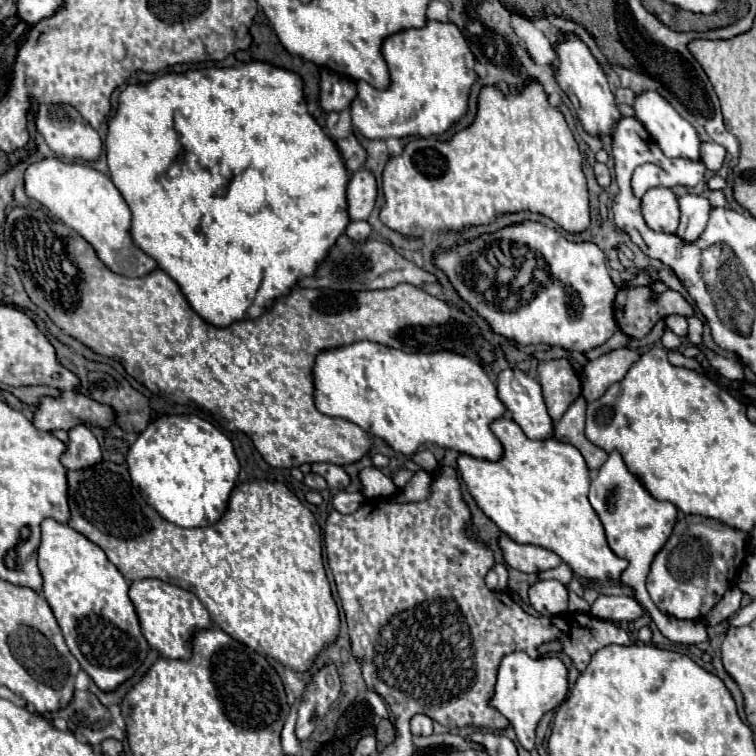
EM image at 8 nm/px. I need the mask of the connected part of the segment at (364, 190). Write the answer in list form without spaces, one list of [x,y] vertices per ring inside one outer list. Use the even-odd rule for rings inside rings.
[[[363,167],[357,173],[353,173],[347,185],[349,219],[351,221],[367,219],[369,213],[373,211],[375,197],[377,197],[377,185],[375,185],[375,177],[371,175],[371,171]]]

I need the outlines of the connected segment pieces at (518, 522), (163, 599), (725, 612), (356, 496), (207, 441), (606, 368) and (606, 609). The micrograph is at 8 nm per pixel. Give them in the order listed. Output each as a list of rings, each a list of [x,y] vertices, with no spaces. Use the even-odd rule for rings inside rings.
[[[499,417],[491,423],[491,431],[503,445],[503,455],[499,461],[477,459],[471,455],[457,457],[457,469],[467,485],[467,491],[473,495],[477,507],[513,541],[541,545],[553,553],[557,553],[575,575],[593,579],[593,581],[617,581],[625,571],[627,561],[619,559],[605,541],[603,525],[593,511],[587,493],[589,493],[589,469],[585,465],[583,455],[569,443],[561,443],[557,439],[529,439],[521,431],[521,427],[511,417]]]
[[[141,579],[133,581],[129,587],[129,599],[135,605],[141,631],[147,643],[157,649],[163,657],[171,659],[189,659],[191,655],[191,639],[197,631],[211,627],[211,617],[201,601],[187,589],[181,589],[171,583],[163,583],[161,579]]]
[[[739,587],[729,589],[729,593],[725,593],[725,597],[707,615],[707,625],[717,625],[717,623],[729,619],[733,613],[737,613],[739,603],[741,603],[741,597],[743,597],[743,593],[741,593]]]
[[[339,491],[339,493],[333,497],[333,507],[335,507],[339,513],[351,513],[351,511],[355,511],[363,501],[365,501],[365,499],[363,499],[361,493]]]
[[[159,415],[129,447],[127,467],[131,483],[157,513],[179,527],[209,527],[227,509],[229,493],[239,475],[239,461],[231,441],[197,415]]]
[[[619,347],[595,361],[589,361],[581,373],[581,395],[587,401],[595,401],[607,391],[609,385],[621,381],[631,363],[637,359],[639,353],[631,351],[629,347]]]
[[[601,595],[591,607],[591,615],[603,621],[635,621],[643,617],[645,611],[629,595],[615,595],[615,597]]]

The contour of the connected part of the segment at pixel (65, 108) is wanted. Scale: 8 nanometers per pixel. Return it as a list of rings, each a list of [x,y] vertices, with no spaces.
[[[41,103],[37,117],[35,117],[35,125],[37,131],[41,127],[41,135],[47,141],[47,145],[61,157],[69,157],[69,159],[85,159],[85,161],[95,161],[101,153],[101,139],[97,135],[97,131],[71,107],[65,103],[53,105],[53,103]]]

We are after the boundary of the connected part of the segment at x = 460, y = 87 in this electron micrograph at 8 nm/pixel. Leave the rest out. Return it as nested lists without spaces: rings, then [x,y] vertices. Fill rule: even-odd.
[[[427,21],[421,29],[393,33],[385,37],[381,53],[387,59],[391,85],[379,91],[365,81],[357,81],[357,97],[351,101],[351,123],[363,137],[401,139],[409,135],[441,135],[465,115],[469,89],[477,73],[473,71],[473,53],[457,25]]]

